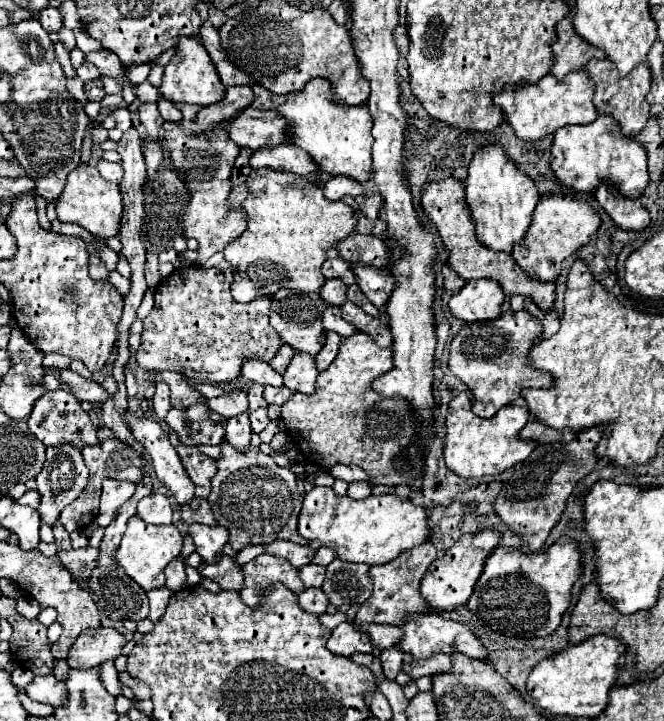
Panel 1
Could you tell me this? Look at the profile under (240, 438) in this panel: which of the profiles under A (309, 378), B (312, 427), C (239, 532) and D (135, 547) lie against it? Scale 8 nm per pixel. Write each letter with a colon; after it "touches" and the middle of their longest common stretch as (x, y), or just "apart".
A: apart
B: apart
C: touches (235, 448)
D: apart

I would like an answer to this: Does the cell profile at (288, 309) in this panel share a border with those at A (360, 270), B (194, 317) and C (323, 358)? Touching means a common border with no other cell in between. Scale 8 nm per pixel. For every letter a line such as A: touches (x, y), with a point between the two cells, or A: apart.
A: apart
B: touches (271, 322)
C: touches (322, 345)

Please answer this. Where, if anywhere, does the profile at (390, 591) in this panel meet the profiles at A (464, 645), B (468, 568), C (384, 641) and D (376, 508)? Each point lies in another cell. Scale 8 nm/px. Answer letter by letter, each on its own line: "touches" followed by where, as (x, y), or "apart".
A: touches (420, 613)
B: touches (420, 591)
C: touches (380, 624)
D: touches (399, 554)

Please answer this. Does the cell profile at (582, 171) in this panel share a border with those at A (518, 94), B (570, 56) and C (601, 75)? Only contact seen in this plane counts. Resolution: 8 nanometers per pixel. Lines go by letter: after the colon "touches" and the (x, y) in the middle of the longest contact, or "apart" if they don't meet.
A: touches (575, 124)
B: apart
C: touches (617, 123)

